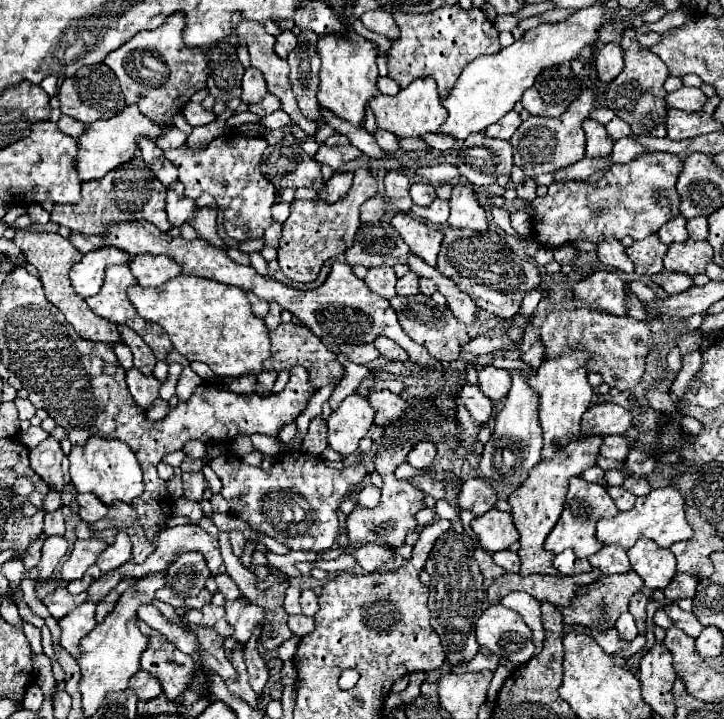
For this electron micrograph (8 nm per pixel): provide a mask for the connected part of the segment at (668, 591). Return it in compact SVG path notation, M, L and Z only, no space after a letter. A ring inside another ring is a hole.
M679 572L679 574L675 574L675 578L671 580L671 584L665 590L655 590L651 596L653 596L653 600L669 600L669 602L679 600L679 598L693 598L695 586L697 586L695 576Z

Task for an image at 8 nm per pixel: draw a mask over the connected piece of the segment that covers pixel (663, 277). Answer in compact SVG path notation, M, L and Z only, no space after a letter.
M661 272L657 276L651 276L655 284L659 284L667 294L681 294L693 286L693 278L685 274L675 274L675 272Z

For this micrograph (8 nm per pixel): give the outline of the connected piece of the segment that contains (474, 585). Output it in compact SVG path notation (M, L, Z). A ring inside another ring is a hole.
M439 500L435 506L435 512L439 514L439 518L447 518L451 520L451 530L455 534L461 534L465 538L463 546L465 550L457 552L457 558L463 564L425 564L425 572L431 576L431 586L429 586L429 610L431 610L431 624L433 630L437 630L441 642L443 642L443 650L447 656L447 664L449 666L459 666L461 662L469 664L469 660L479 652L479 644L475 640L475 622L477 618L483 614L483 574L479 570L477 560L473 558L475 552L475 540L471 536L467 536L463 532L461 520L457 516L457 512L447 504L447 500Z

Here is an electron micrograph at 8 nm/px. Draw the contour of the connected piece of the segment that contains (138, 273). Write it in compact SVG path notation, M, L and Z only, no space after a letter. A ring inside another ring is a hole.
M137 254L131 258L129 268L141 286L161 286L181 274L181 266L171 256Z

